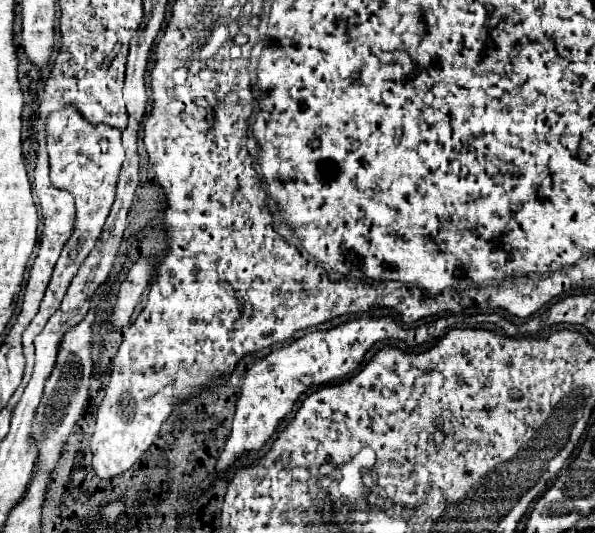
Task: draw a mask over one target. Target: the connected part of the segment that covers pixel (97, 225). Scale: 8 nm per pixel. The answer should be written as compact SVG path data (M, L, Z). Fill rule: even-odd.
M74 107L54 111L48 119L46 133L48 133L48 155L50 155L50 181L54 187L68 191L74 197L76 219L74 219L74 231L72 231L70 239L66 241L58 263L54 265L54 273L52 273L52 279L44 293L44 299L40 303L40 309L22 335L22 349L24 349L24 357L26 357L26 371L24 371L22 385L26 385L26 381L30 379L30 373L34 367L34 337L42 331L48 317L60 307L62 297L64 297L72 277L76 275L76 271L80 269L84 259L90 255L90 251L94 249L94 243L98 241L98 235L104 227L108 213L110 213L118 171L124 163L124 149L120 143L122 131L116 127L102 125L102 123L100 125L86 123L82 119L82 115L78 115L78 111L74 111Z

